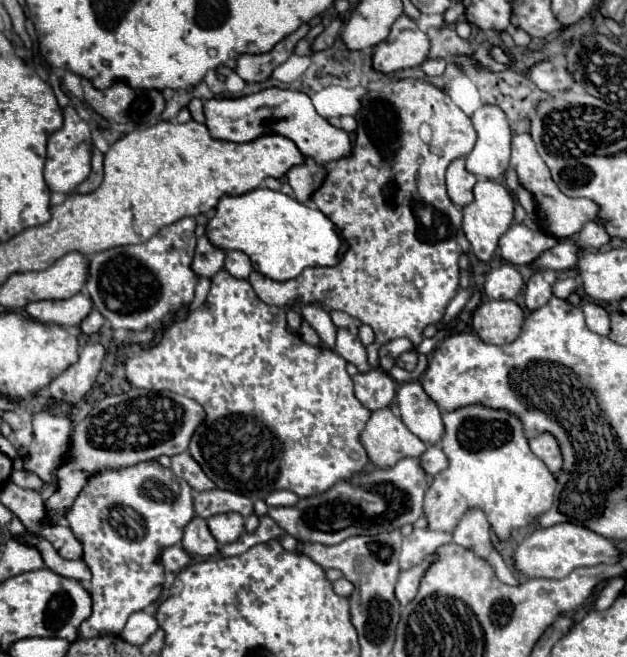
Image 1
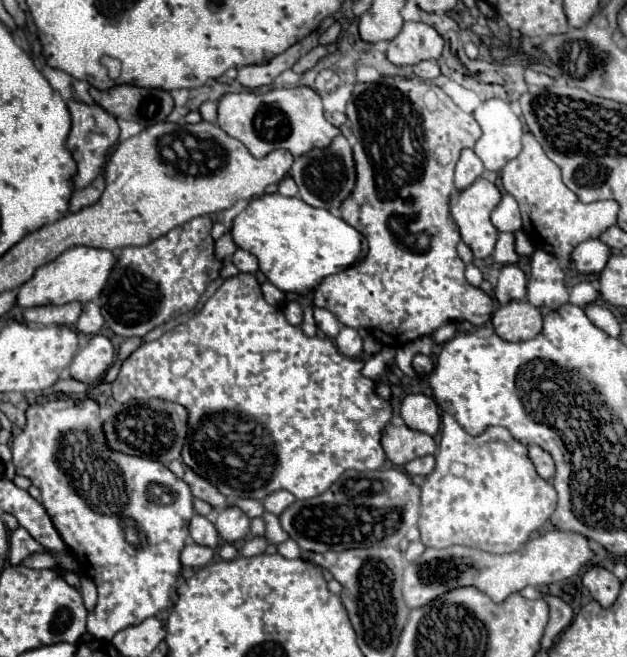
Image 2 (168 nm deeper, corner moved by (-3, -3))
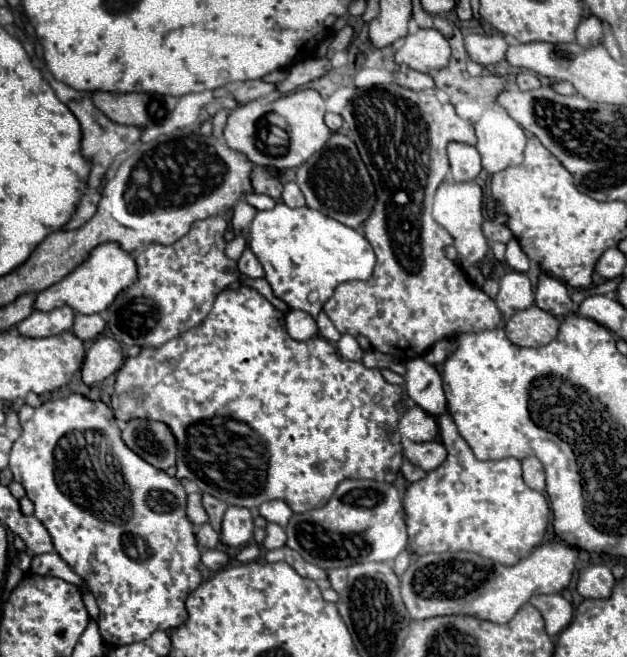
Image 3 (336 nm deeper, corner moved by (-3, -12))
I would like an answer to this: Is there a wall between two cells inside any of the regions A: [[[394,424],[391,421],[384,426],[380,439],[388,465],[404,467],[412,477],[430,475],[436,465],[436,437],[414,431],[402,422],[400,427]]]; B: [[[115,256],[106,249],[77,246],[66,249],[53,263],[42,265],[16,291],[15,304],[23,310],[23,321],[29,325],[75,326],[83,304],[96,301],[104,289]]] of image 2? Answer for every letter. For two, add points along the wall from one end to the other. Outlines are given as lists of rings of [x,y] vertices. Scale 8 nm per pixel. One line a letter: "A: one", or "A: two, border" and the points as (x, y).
A: two, border (434, 454), (417, 456), (404, 467)
B: two, border (82, 304), (78, 300), (72, 300), (64, 304), (44, 304), (24, 307), (22, 309)

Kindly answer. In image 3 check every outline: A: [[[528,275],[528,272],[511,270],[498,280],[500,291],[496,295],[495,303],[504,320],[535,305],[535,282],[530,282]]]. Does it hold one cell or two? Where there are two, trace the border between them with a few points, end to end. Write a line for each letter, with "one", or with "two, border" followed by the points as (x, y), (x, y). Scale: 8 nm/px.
A: one

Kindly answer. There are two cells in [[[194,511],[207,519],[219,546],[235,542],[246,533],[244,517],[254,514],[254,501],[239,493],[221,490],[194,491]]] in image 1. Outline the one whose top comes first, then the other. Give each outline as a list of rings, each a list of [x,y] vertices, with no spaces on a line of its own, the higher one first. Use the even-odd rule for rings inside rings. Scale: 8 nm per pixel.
[[[217,487],[209,491],[194,491],[194,511],[197,516],[209,519],[216,514],[238,512],[246,517],[254,514],[254,501],[239,493],[221,490]]]
[[[238,512],[216,514],[207,519],[207,525],[219,546],[235,542],[246,533],[244,517]]]

